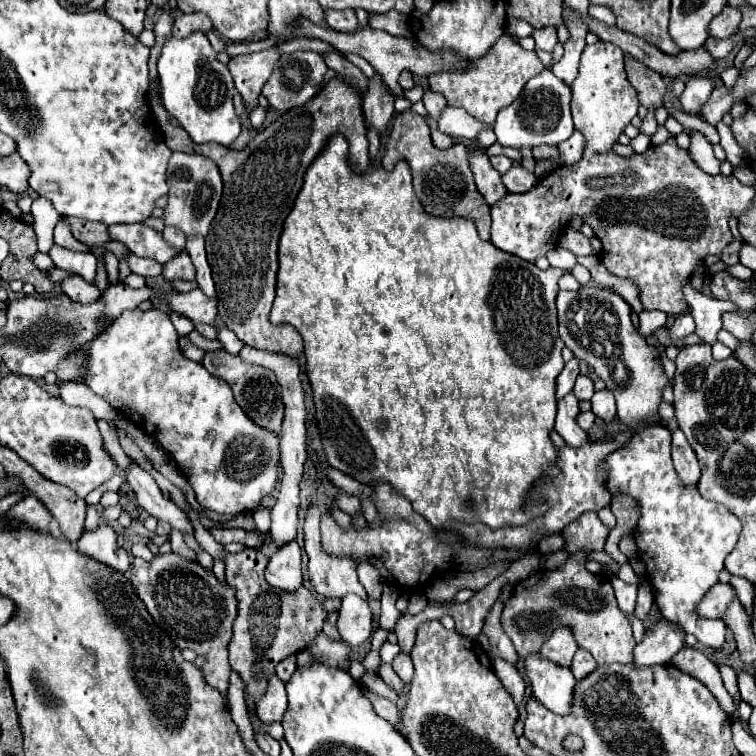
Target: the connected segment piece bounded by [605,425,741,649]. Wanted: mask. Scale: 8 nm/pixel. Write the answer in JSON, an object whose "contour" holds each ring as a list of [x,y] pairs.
{"contour":[[[655,425],[637,431],[625,447],[617,449],[605,459],[605,471],[609,473],[607,489],[611,495],[621,493],[637,501],[639,519],[633,537],[639,549],[637,555],[645,563],[645,575],[655,591],[655,603],[661,615],[665,619],[677,621],[677,625],[681,625],[685,633],[695,635],[703,645],[721,649],[727,631],[725,623],[719,619],[697,617],[697,605],[699,601],[703,601],[705,593],[719,581],[719,573],[725,569],[725,557],[733,551],[741,533],[741,521],[729,509],[725,509],[725,505],[703,499],[695,485],[681,485],[681,479],[677,477],[671,461],[671,431],[667,427]]]}

